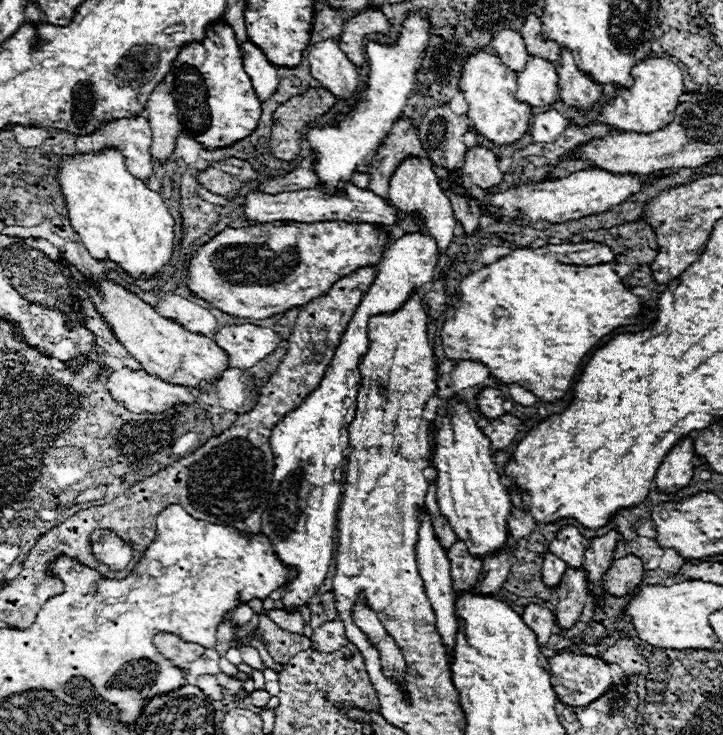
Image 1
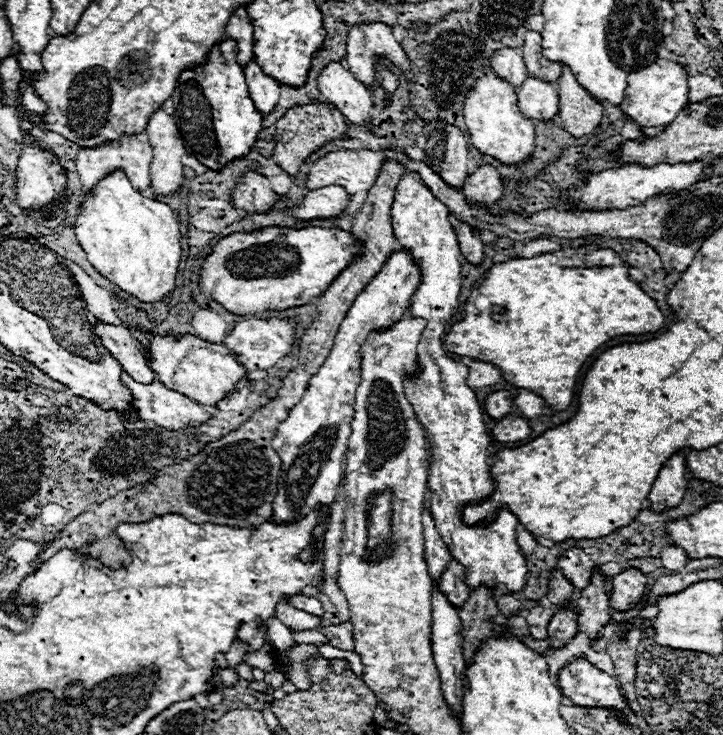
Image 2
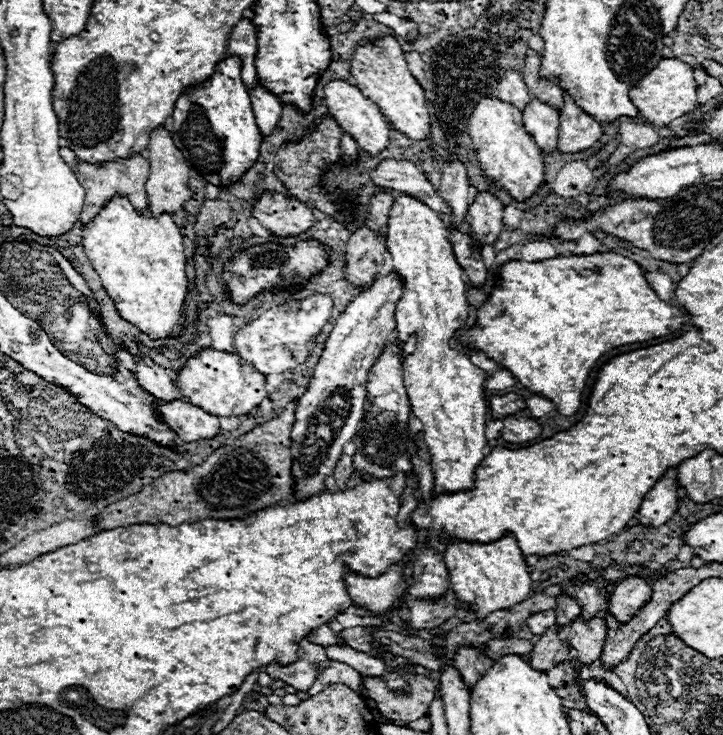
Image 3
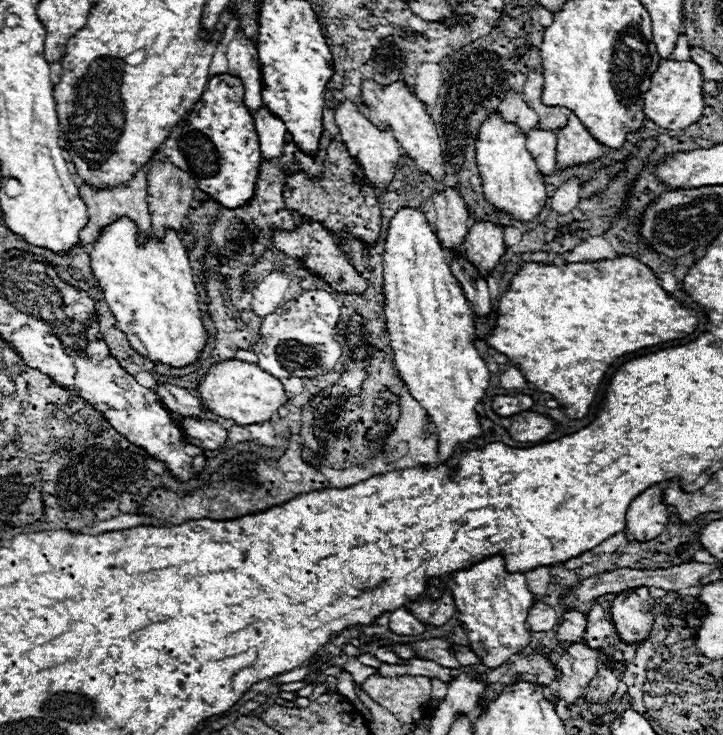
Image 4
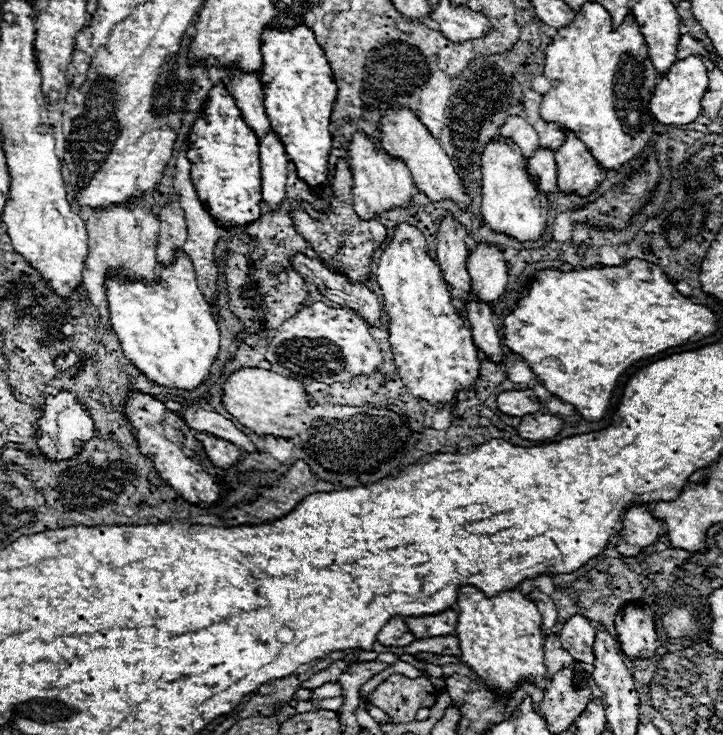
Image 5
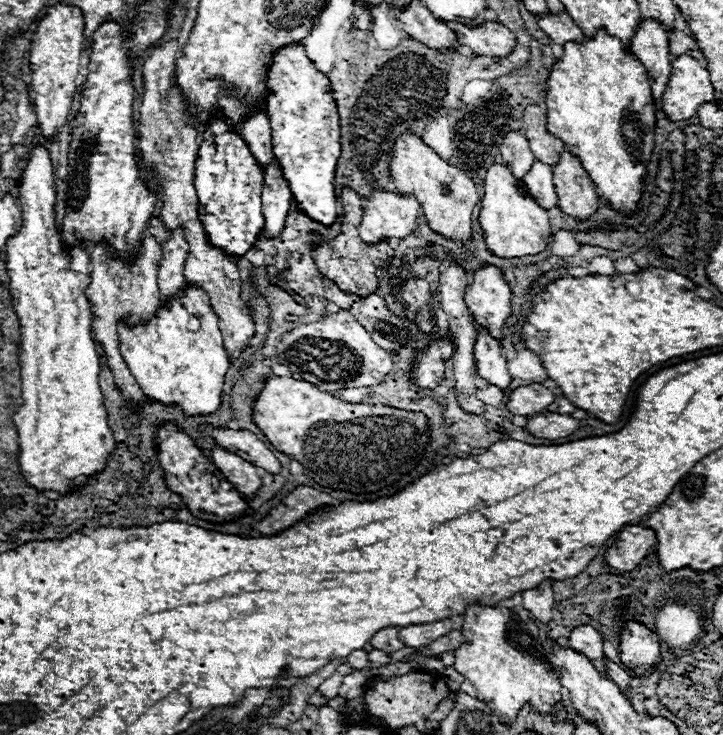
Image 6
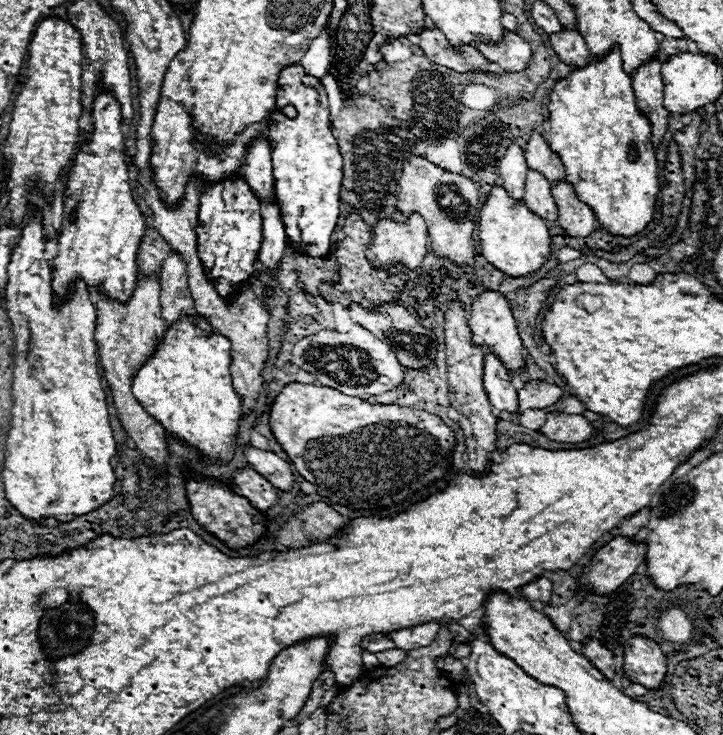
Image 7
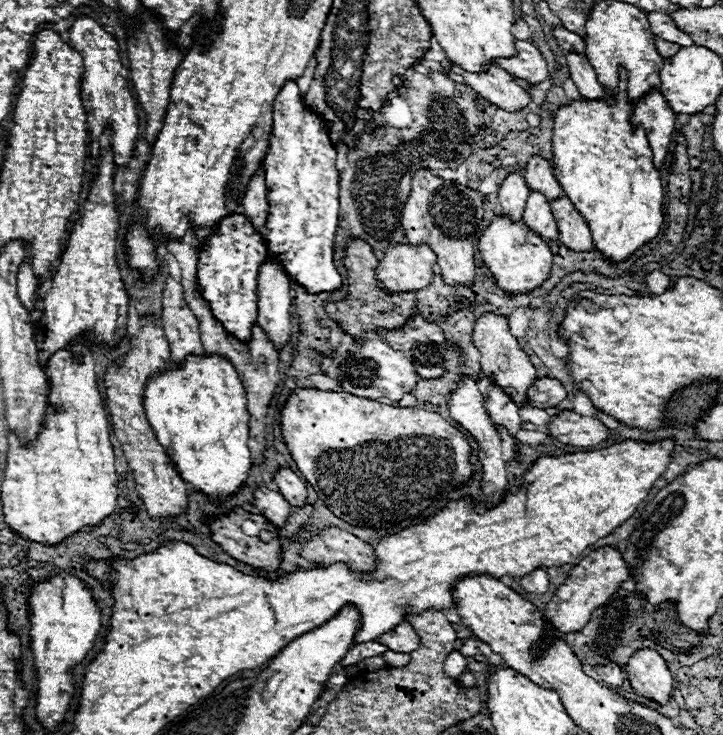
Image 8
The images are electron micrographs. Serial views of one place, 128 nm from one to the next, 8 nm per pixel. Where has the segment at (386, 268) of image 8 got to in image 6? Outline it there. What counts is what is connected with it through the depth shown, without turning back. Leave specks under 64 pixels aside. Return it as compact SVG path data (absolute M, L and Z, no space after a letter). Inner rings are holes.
M376 190L364 200L360 238L368 244L404 238L416 230L420 204L414 196L400 196Z

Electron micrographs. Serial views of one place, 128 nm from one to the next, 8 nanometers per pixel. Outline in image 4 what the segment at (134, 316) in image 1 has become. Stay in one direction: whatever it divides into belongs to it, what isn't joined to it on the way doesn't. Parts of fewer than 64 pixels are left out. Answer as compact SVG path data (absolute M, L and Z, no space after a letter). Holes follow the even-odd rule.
M226 360L222 364L214 364L200 382L198 392L202 394L202 404L208 410L216 412L220 418L232 418L240 426L268 422L274 414L278 414L280 406L288 402L284 386L278 378L260 370L258 364L248 364L240 360Z

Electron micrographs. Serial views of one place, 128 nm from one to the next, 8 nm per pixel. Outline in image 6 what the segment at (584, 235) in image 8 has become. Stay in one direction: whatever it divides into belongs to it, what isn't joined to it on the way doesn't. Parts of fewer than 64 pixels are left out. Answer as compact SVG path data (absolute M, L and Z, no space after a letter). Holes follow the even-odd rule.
M562 152L560 162L552 170L560 210L572 218L588 220L598 210L600 200L582 164L572 154Z

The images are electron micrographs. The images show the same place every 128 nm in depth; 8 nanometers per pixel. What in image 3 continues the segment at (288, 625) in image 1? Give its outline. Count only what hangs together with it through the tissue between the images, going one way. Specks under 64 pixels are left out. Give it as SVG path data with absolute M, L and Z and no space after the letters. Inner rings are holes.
M326 646L326 654L328 654L330 660L338 660L338 662L352 666L362 676L382 676L382 674L386 674L384 660L368 656L368 654L360 654L358 650L348 650L348 648L342 648L342 646Z

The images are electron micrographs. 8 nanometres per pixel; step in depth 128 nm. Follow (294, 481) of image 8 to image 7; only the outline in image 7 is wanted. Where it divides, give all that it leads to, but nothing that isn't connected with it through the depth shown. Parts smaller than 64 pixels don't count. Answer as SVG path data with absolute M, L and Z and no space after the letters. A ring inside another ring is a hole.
M254 446L246 448L246 458L248 458L250 466L254 466L254 470L258 474L264 474L264 478L268 478L268 482L272 482L272 486L276 486L280 492L292 490L294 474L286 460L282 460L274 452L264 452Z

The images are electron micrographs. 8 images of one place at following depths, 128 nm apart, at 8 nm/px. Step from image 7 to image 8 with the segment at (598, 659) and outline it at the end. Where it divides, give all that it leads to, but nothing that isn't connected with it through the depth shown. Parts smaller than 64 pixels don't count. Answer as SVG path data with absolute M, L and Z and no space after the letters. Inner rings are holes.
M638 650L628 660L626 672L630 686L640 696L658 702L660 706L670 702L674 678L660 654L656 654L654 650ZM610 662L610 664L606 664L606 666L596 666L596 672L598 672L600 680L602 680L604 684L608 684L608 686L618 688L618 686L624 684L624 672L622 672L622 668L620 668L618 664L614 664L614 662Z

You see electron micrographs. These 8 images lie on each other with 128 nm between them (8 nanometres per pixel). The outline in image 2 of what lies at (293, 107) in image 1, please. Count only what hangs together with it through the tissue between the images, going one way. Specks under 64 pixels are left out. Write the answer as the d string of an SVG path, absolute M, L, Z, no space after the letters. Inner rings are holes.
M308 104L308 106L294 106L286 112L284 118L276 122L276 148L272 160L290 176L300 174L300 166L308 160L312 152L326 146L332 140L346 138L346 118L336 110L332 104Z

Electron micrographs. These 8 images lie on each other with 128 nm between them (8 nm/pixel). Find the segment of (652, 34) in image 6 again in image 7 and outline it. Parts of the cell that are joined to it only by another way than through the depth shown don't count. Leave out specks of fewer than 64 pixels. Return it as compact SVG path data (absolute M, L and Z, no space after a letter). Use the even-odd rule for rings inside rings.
M654 58L648 64L640 66L634 74L636 104L640 106L640 112L652 122L652 144L656 148L660 146L666 134L668 118L670 118L670 112L662 106L664 84L662 84L660 66L662 66L662 60Z

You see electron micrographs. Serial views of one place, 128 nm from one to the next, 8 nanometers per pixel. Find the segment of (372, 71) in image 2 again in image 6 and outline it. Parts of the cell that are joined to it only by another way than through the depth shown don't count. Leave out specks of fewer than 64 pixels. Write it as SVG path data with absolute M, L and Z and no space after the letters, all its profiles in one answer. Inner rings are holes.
M400 134L396 138L390 172L394 186L400 194L416 196L424 210L424 218L434 232L458 242L468 242L472 238L472 210L480 202L480 198L474 182L468 178L466 172L444 162L414 134Z

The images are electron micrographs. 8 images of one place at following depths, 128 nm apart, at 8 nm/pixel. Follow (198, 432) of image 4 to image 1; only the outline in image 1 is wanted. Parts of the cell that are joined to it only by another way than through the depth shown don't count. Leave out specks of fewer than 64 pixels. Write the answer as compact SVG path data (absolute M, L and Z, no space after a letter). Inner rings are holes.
M122 368L112 372L106 378L106 388L112 392L114 400L122 400L130 412L166 412L176 404L194 404L194 396L182 388L172 386L144 370L132 372L130 368Z

